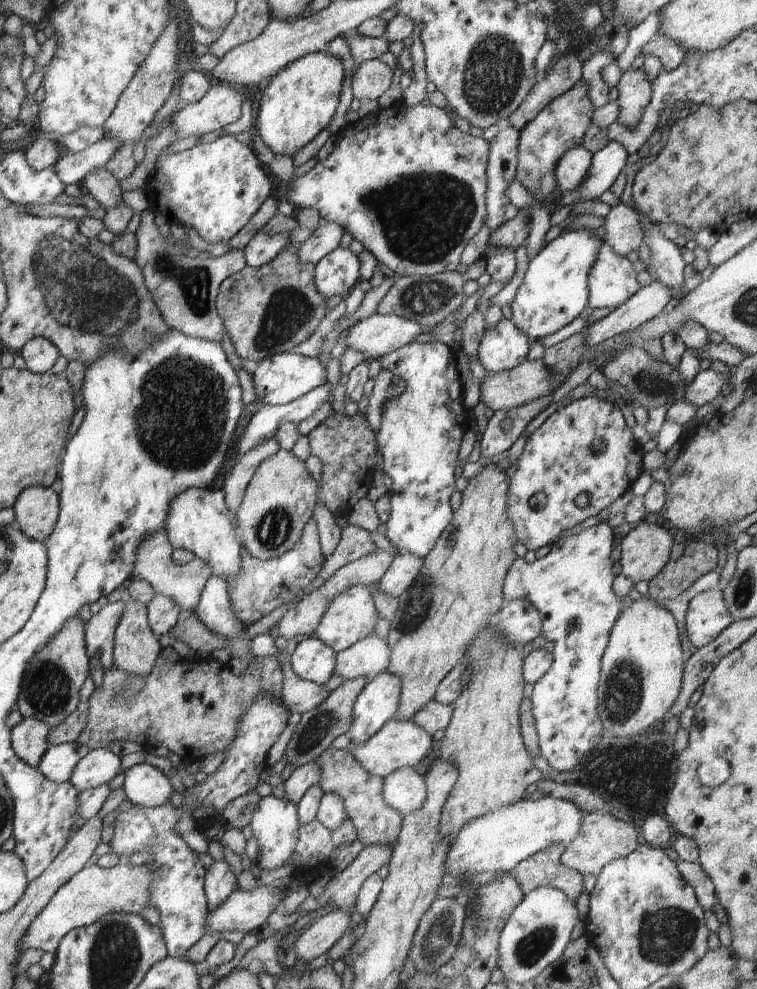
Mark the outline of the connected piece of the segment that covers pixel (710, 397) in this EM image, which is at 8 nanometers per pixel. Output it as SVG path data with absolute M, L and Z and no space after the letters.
M713 369L701 370L686 390L684 401L696 408L701 408L708 402L715 402L715 398L721 394L722 386L728 383L730 373L720 374Z

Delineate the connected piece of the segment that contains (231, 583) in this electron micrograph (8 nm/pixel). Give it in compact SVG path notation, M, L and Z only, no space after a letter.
M313 516L306 522L302 536L294 548L285 552L281 557L263 561L254 558L246 548L242 548L240 556L242 557L240 574L236 580L228 580L227 583L228 598L234 610L234 616L249 625L258 622L260 618L280 608L282 604L290 604L290 600L297 598L298 594L318 576L325 562L318 541L318 526Z

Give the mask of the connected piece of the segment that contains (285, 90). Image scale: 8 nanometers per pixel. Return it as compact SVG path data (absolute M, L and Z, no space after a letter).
M313 52L291 62L274 75L270 86L262 92L253 131L261 136L274 156L293 157L329 126L338 108L344 76L342 60L330 53Z

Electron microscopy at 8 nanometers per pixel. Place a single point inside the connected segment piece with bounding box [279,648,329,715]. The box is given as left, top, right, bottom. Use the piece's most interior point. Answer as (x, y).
(300, 695)

